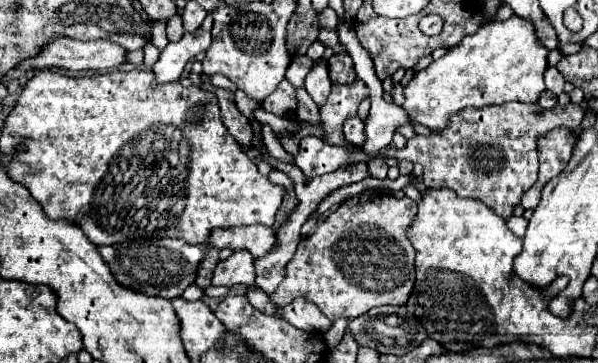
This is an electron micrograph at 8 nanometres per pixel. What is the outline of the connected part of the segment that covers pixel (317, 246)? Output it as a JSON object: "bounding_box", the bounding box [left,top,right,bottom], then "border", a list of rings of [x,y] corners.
{"bounding_box":[268,191,416,321],"border":[[[364,191],[356,197],[346,199],[338,205],[316,229],[312,235],[304,237],[298,243],[294,257],[286,267],[286,277],[278,285],[274,295],[268,295],[276,307],[290,305],[296,297],[312,301],[328,319],[336,321],[338,317],[354,319],[380,305],[404,305],[414,289],[416,271],[414,271],[414,247],[406,237],[406,227],[416,215],[416,201],[402,197],[394,199],[392,195],[380,191]]]}

